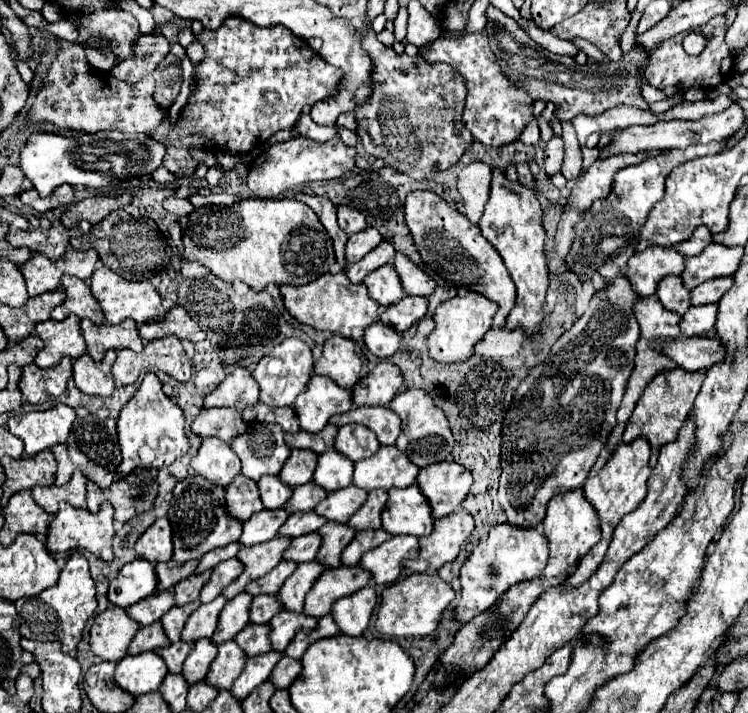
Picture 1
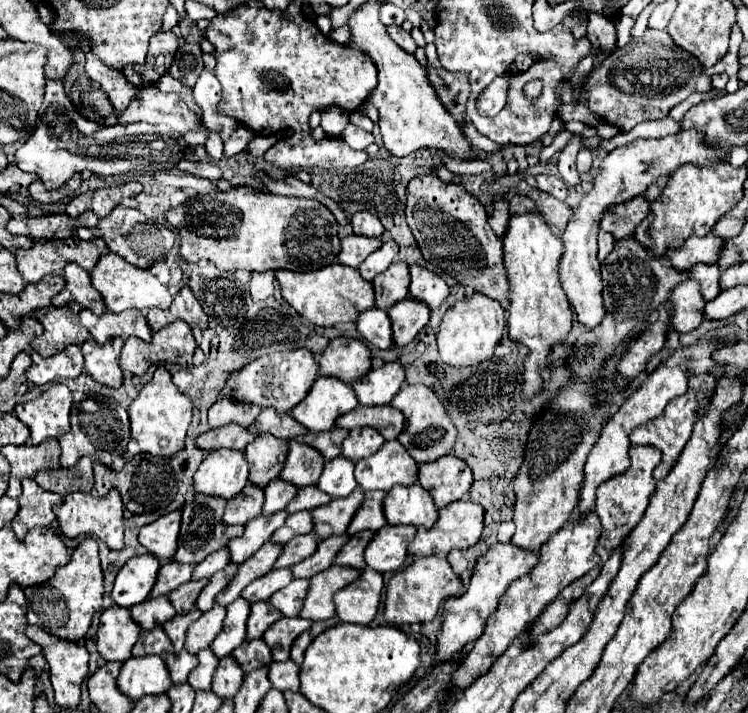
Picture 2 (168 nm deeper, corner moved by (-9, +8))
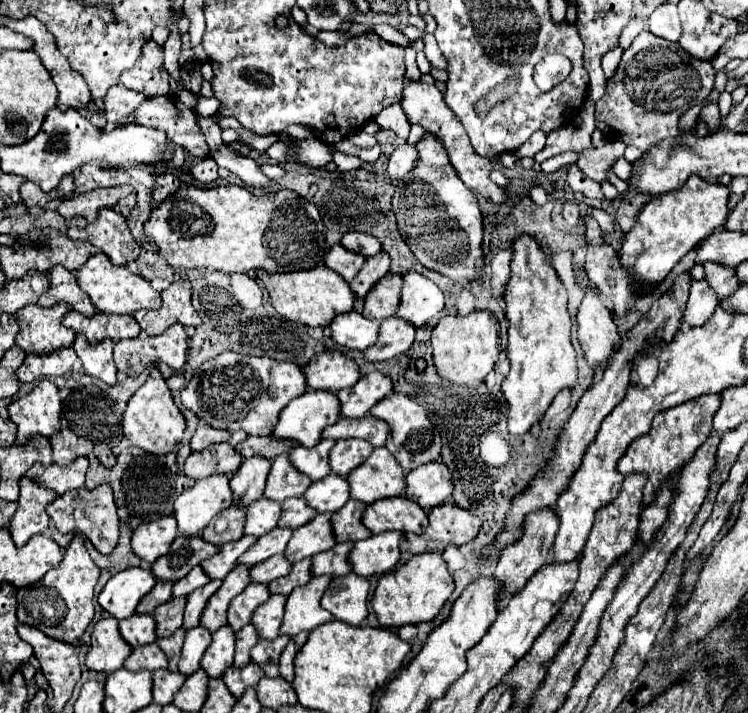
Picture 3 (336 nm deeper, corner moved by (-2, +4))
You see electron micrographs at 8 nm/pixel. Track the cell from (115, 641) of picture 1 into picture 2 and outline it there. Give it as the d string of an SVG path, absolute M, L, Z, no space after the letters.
M111 606L101 614L97 630L97 652L107 662L125 662L131 656L131 648L139 640L141 628L133 622L129 610Z

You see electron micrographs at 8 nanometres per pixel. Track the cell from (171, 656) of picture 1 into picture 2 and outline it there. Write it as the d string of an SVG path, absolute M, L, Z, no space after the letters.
M185 650L181 654L163 654L163 660L169 668L169 676L173 684L183 684L189 672L197 666L197 658Z

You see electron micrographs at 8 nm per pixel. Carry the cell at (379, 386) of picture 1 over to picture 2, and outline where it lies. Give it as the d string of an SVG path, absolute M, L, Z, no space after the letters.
M389 362L377 370L369 370L365 378L353 382L353 390L359 404L381 406L391 402L391 398L399 392L403 382L405 382L403 366L399 362Z

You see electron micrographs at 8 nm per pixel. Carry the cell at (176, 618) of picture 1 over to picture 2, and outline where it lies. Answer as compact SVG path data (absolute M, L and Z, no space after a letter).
M193 608L189 614L185 614L185 618L177 618L177 616L175 616L173 620L165 622L163 630L165 630L165 634L171 638L171 642L173 642L177 654L183 650L183 644L185 644L185 632L187 632L189 624L195 622L199 616L201 616L201 612L199 612L197 608Z

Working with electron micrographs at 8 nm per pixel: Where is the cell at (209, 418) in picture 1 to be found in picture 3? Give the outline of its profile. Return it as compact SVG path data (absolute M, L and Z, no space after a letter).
M218 442L202 452L190 452L184 462L184 472L190 480L198 480L210 474L234 474L240 464L242 456L238 450L226 442Z

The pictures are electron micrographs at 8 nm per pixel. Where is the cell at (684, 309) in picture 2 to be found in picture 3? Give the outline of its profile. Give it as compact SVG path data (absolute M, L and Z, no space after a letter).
M692 280L682 320L688 322L690 326L702 326L714 314L716 306L718 306L718 296L708 288L708 284L704 280Z

